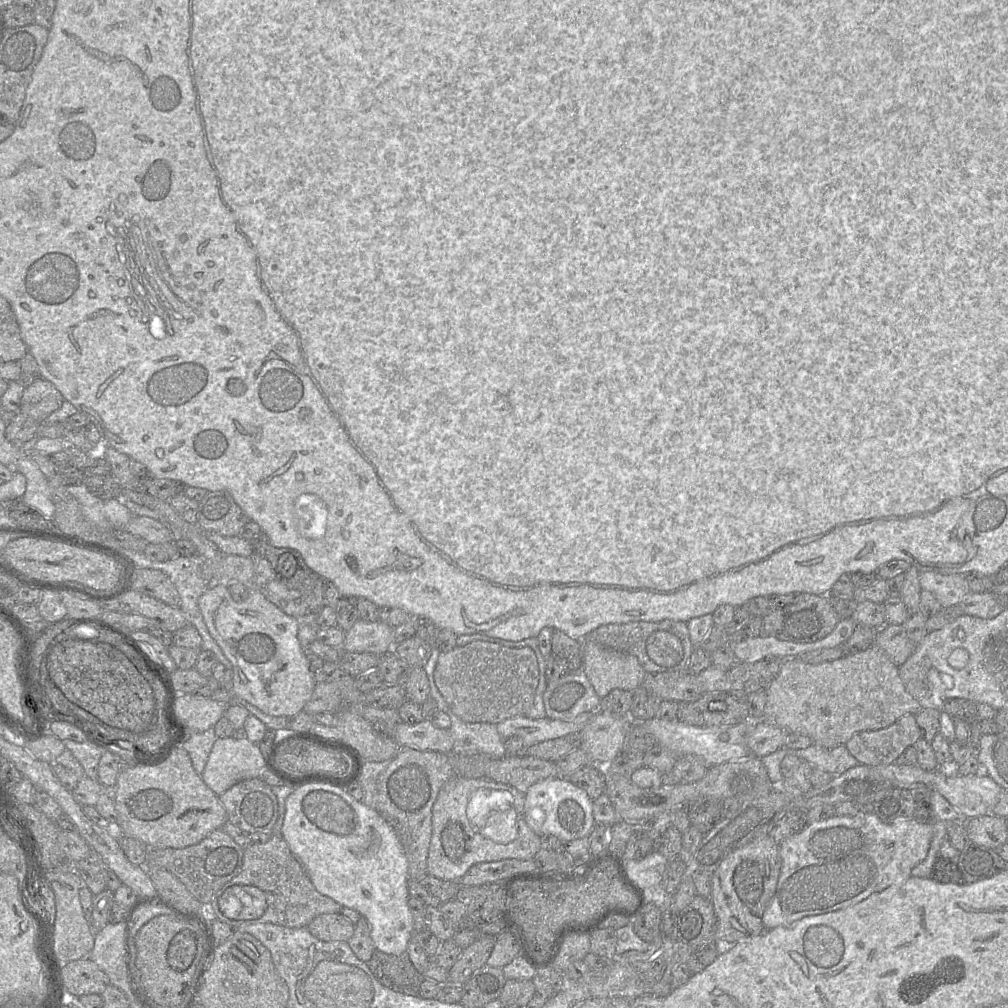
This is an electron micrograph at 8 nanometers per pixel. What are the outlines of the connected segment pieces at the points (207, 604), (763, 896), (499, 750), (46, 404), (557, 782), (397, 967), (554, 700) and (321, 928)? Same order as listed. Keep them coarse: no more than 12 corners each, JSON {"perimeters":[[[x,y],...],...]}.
{"perimeters":[[[253,588],[198,606],[232,665],[233,701],[304,710],[316,680],[300,620]],[[769,834],[712,874],[716,941],[765,931],[781,871]],[[433,646],[423,668],[430,697],[450,718],[452,752],[507,754],[496,724],[465,722],[451,711],[434,682],[441,651]],[[43,378],[24,385],[6,439],[32,439],[64,401]],[[567,778],[525,792],[524,819],[560,841],[588,837],[592,801]],[[375,949],[366,965],[392,991],[420,997],[426,977],[406,954]],[[582,666],[549,682],[546,717],[571,721],[600,699]],[[341,913],[315,917],[307,929],[321,941],[348,942],[355,925]]]}

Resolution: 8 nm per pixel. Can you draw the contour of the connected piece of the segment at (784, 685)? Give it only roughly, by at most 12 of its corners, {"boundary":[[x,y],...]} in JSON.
{"boundary":[[876,645],[781,659],[764,721],[827,749],[920,703]]}

